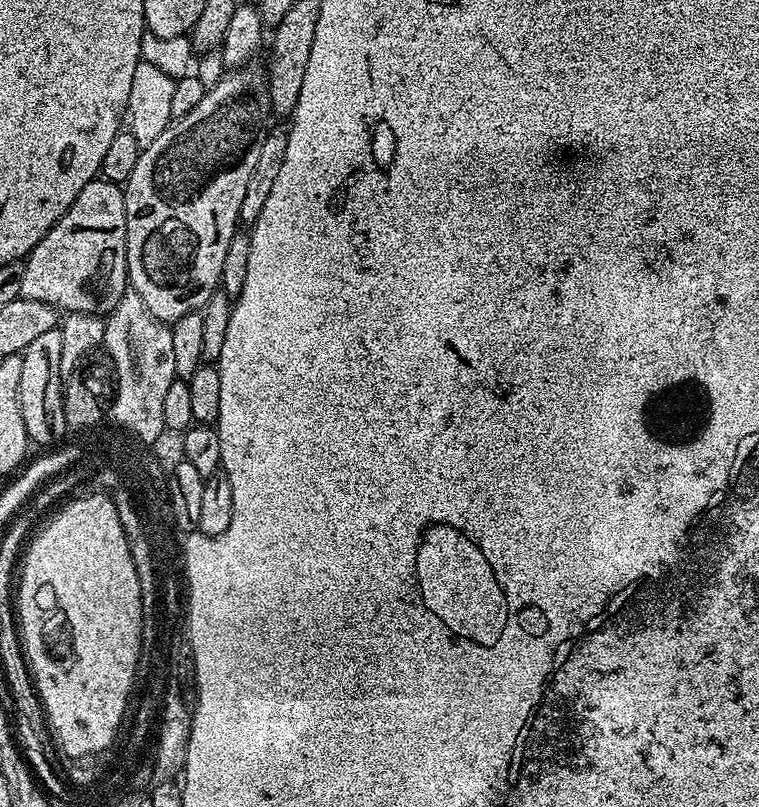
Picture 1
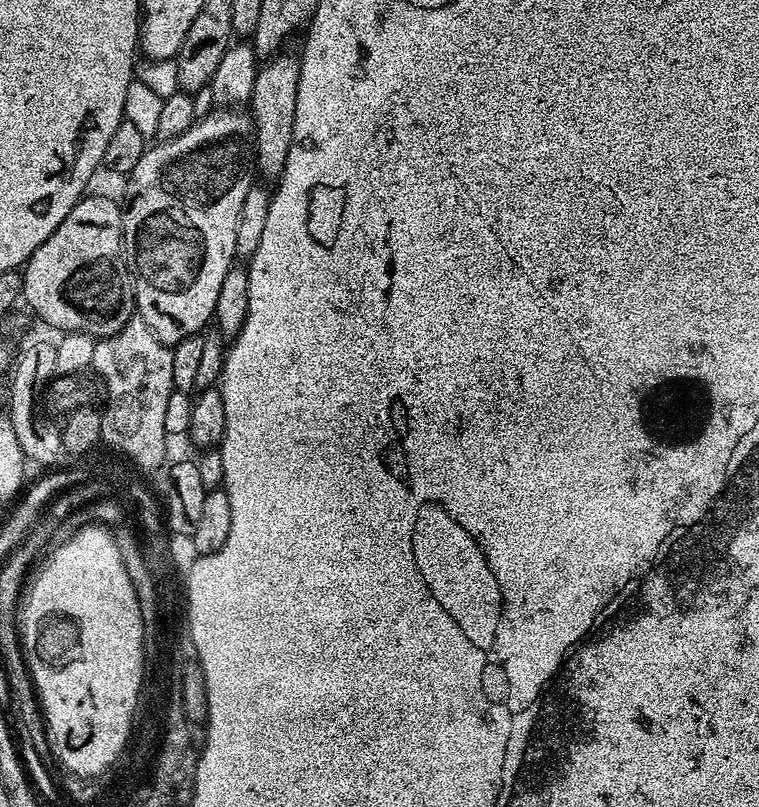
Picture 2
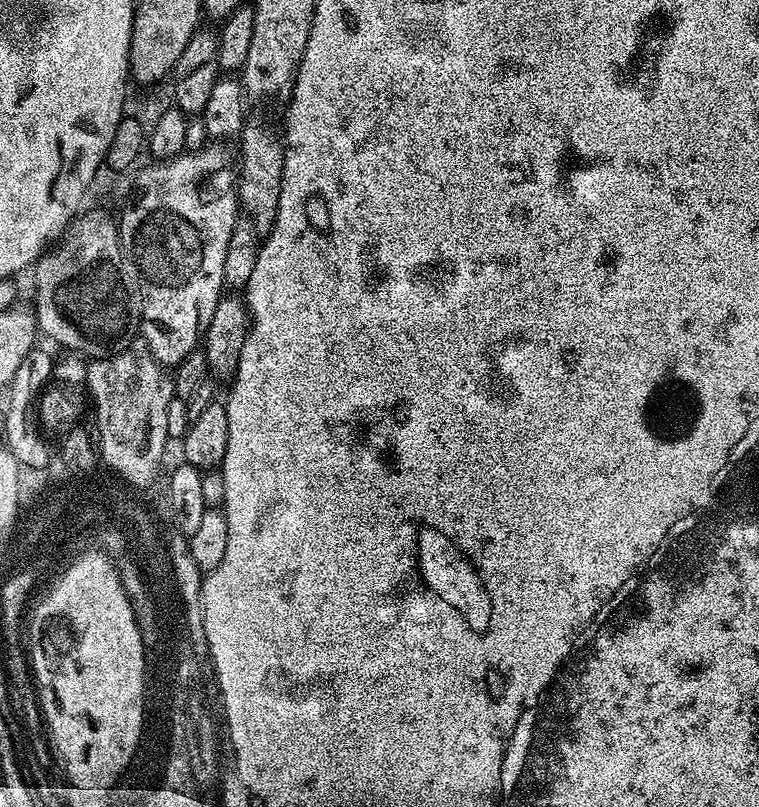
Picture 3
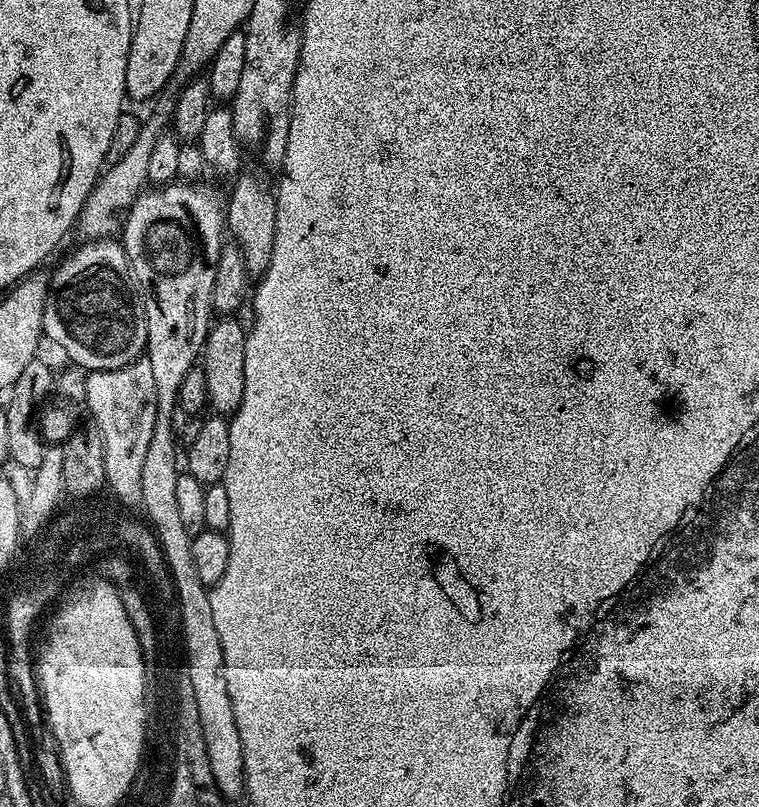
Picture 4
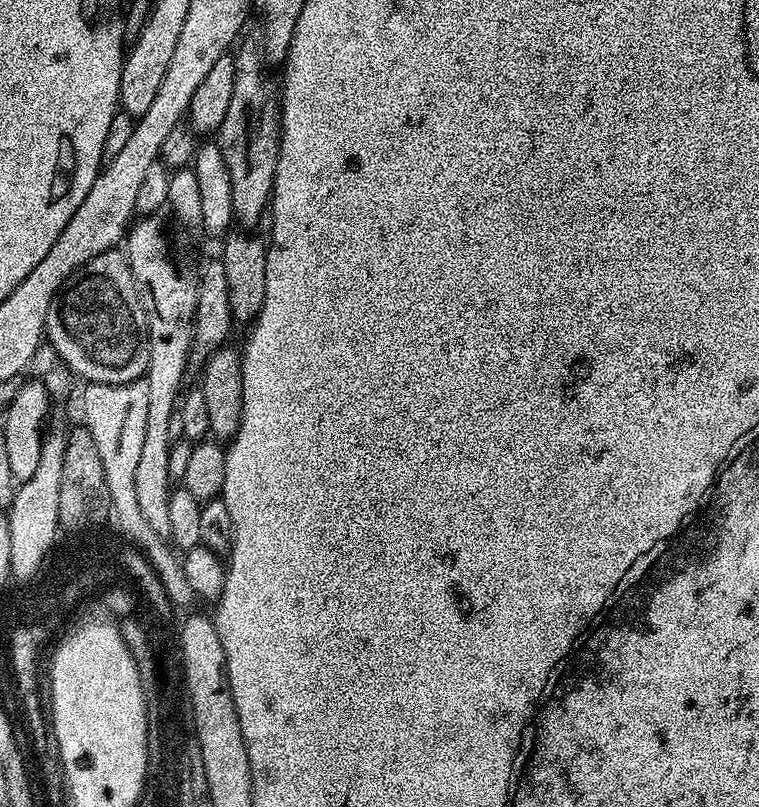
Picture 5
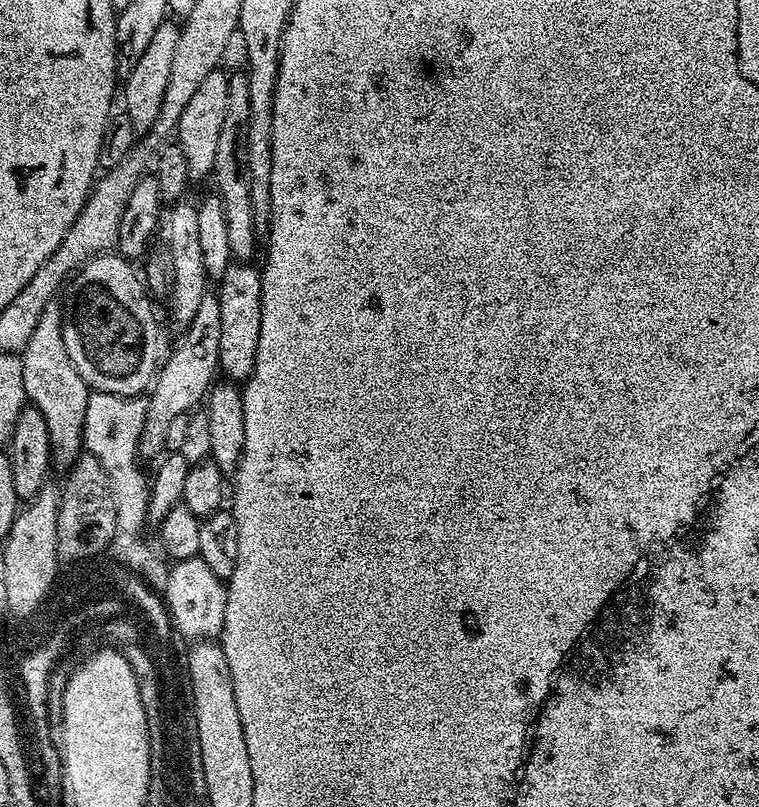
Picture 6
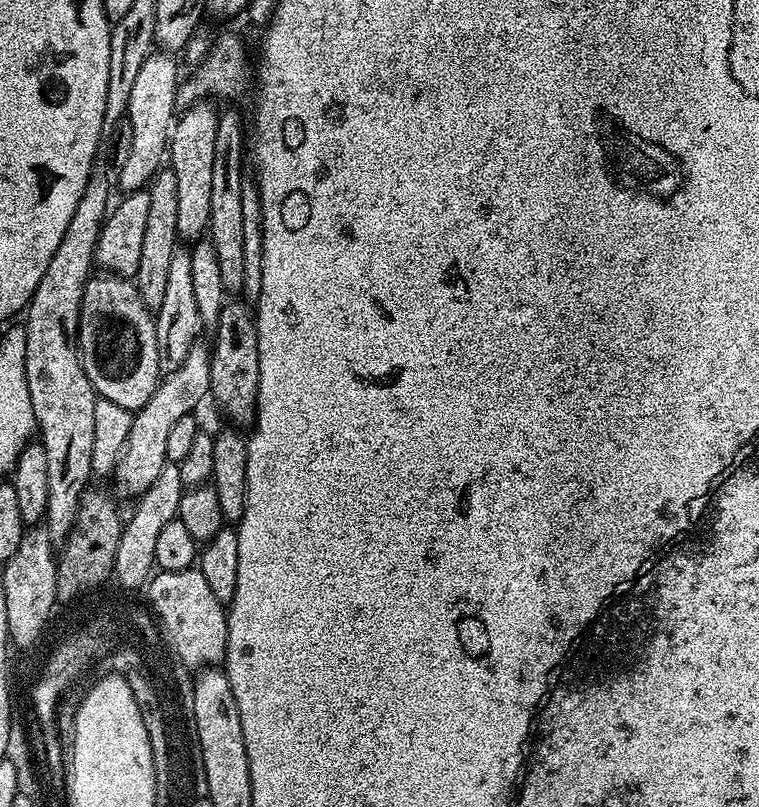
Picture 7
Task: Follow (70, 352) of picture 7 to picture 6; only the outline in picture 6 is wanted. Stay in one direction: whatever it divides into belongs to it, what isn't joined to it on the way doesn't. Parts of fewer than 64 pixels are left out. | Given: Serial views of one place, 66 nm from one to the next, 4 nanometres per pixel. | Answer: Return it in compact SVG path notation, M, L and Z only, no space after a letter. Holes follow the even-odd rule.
M48 303L42 310L42 318L38 318L38 326L34 326L34 334L30 334L28 345L19 353L24 395L27 403L37 408L42 418L46 418L46 430L52 443L52 468L60 471L60 474L66 474L72 469L85 447L84 423L90 393L82 374L78 374L74 362L70 362L70 354L66 354L66 342L62 340L63 325L61 305Z

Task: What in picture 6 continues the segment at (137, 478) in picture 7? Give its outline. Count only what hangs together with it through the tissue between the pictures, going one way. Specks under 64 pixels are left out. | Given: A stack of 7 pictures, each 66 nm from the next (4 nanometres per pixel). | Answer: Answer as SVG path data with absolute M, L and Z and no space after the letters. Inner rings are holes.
M207 294L199 303L198 312L183 329L184 338L177 344L176 349L163 361L157 371L154 383L147 397L147 412L144 429L141 432L139 455L161 455L164 448L166 430L170 430L170 421L191 413L196 404L205 399L218 376L220 359L218 358L218 341L222 335L222 310L220 298L216 294ZM165 363L165 364L164 364ZM152 396L152 397L151 397ZM196 404L196 405L195 405ZM160 452L160 453L159 453Z

